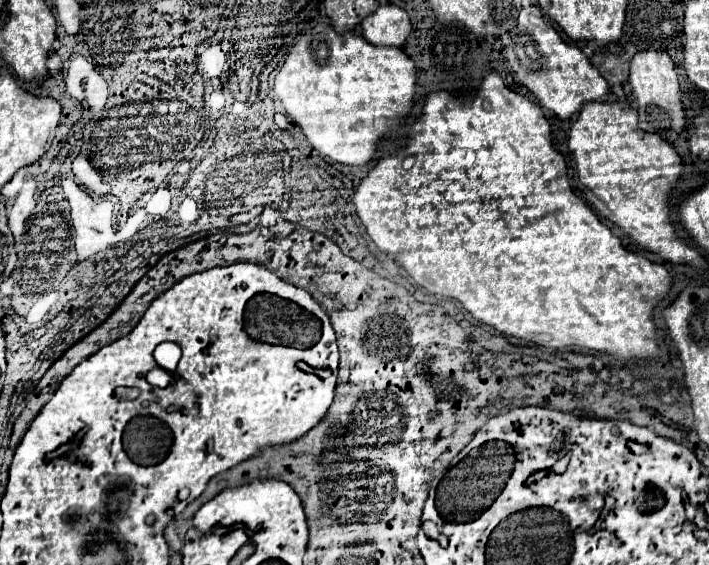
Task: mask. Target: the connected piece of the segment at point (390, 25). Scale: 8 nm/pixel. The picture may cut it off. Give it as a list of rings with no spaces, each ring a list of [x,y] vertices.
[[[380,5],[376,13],[368,15],[362,23],[360,23],[360,29],[362,29],[362,37],[368,41],[368,43],[374,43],[378,47],[402,47],[412,31],[412,25],[410,25],[410,19],[408,19],[408,13],[396,5]]]

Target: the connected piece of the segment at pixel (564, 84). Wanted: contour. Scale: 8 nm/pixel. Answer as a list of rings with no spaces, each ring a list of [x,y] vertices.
[[[524,7],[510,37],[512,41],[504,51],[518,83],[528,87],[538,103],[554,111],[560,119],[570,119],[590,101],[608,101],[610,89],[606,79],[576,45],[566,43],[560,33],[550,27],[540,7]]]

